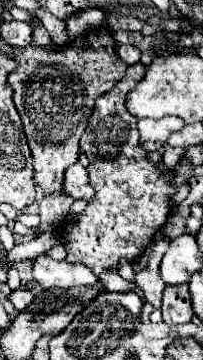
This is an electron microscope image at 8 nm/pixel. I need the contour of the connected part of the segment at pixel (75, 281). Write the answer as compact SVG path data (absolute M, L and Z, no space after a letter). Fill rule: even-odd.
M45 255L35 259L33 279L45 289L51 289L51 287L69 289L69 287L85 287L85 285L93 287L99 281L83 265L73 265L73 263L67 263L67 261L53 261Z

